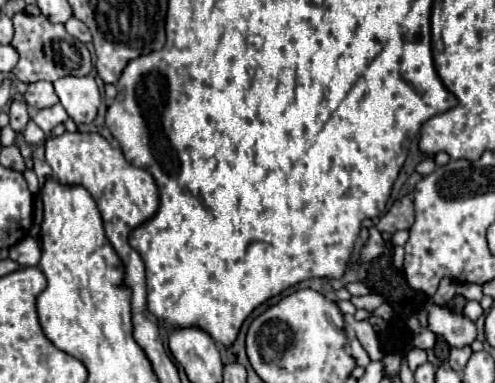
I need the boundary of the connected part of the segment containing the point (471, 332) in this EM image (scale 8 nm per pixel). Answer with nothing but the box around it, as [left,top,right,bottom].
[427,301,477,347]

